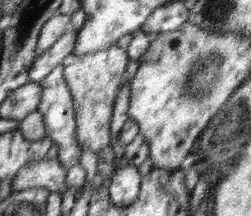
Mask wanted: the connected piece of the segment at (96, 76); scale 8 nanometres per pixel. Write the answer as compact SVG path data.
M116 45L87 55L70 55L62 62L63 77L70 88L75 110L75 143L83 153L97 156L97 172L106 177L116 170L110 127L115 100L125 78L128 62L127 50Z

